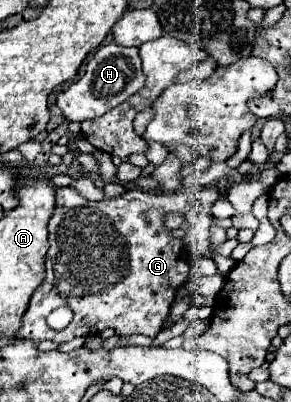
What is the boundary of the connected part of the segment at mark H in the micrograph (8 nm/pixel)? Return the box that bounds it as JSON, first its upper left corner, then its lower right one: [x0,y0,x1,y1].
[57,42,145,120]

